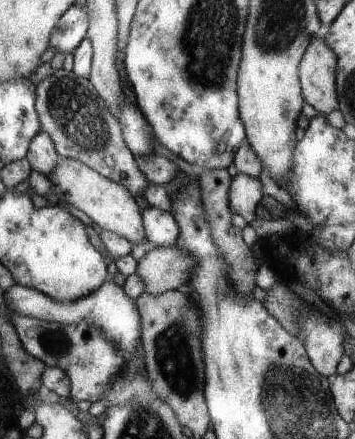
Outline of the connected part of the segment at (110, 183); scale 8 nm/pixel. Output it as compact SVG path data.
M62 157L48 181L50 183L48 192L55 193L60 202L67 201L76 209L84 211L102 230L122 236L133 246L140 243L149 246L145 237L141 209L136 204L135 197L121 183L101 176L96 170L90 169L82 162Z

